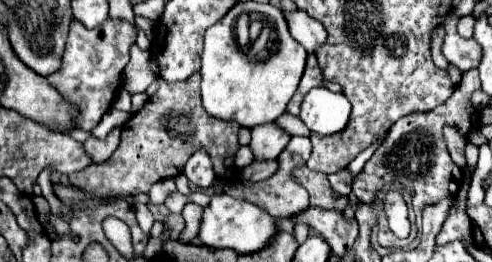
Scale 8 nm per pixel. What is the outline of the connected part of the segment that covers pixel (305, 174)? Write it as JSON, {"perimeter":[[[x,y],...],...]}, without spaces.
{"perimeter":[[[300,165],[292,171],[292,177],[310,193],[310,207],[342,211],[346,205],[350,205],[348,197],[340,197],[340,199],[332,197],[332,187],[328,183],[328,177],[322,175],[320,171],[312,171],[306,165]]]}

